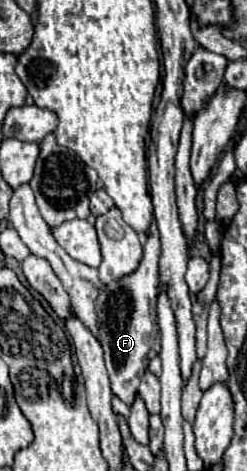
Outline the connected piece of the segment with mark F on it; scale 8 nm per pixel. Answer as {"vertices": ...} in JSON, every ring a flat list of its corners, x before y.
{"vertices":[[152,221,150,231,148,231,148,237,146,237,146,243,144,243,144,257,142,257,138,269,136,269,134,273,130,273,130,275,124,275,124,277,118,279,118,281,112,281,112,283,104,285,104,287,100,289,100,295,96,297,96,323,98,323,100,345,102,345,102,351,104,351,104,361,106,361,106,369,108,369,108,377,110,377,110,387,112,387,112,393,114,393,118,399,122,399,128,407,132,407,132,403,134,403,134,399,136,399,136,395,138,395,136,387,140,387,140,375,144,375,144,371,146,371,150,359,160,353,160,329,158,329,158,317,156,317,156,295,158,295,158,283,160,283,160,281,158,281,158,259,160,259,160,235,158,235,156,221]]}

